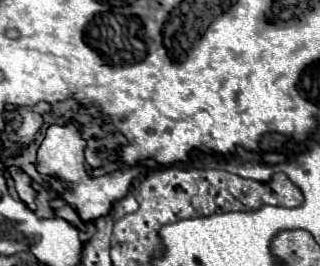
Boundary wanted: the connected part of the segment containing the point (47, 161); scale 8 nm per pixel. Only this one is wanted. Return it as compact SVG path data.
M51 126L47 128L47 134L45 134L45 140L41 142L39 146L39 152L37 152L37 170L41 174L47 174L47 176L57 176L57 178L63 178L65 180L65 188L69 192L63 194L63 198L75 206L75 210L79 212L79 216L87 222L87 220L95 220L95 218L101 218L105 214L109 214L113 202L121 200L123 196L127 196L129 188L131 188L131 180L143 172L143 168L135 168L135 170L119 170L119 172L113 172L109 176L101 176L101 178L89 178L87 176L87 166L83 164L83 148L85 148L85 142L77 136L77 128L75 126L67 126L67 128L57 128L57 126Z

